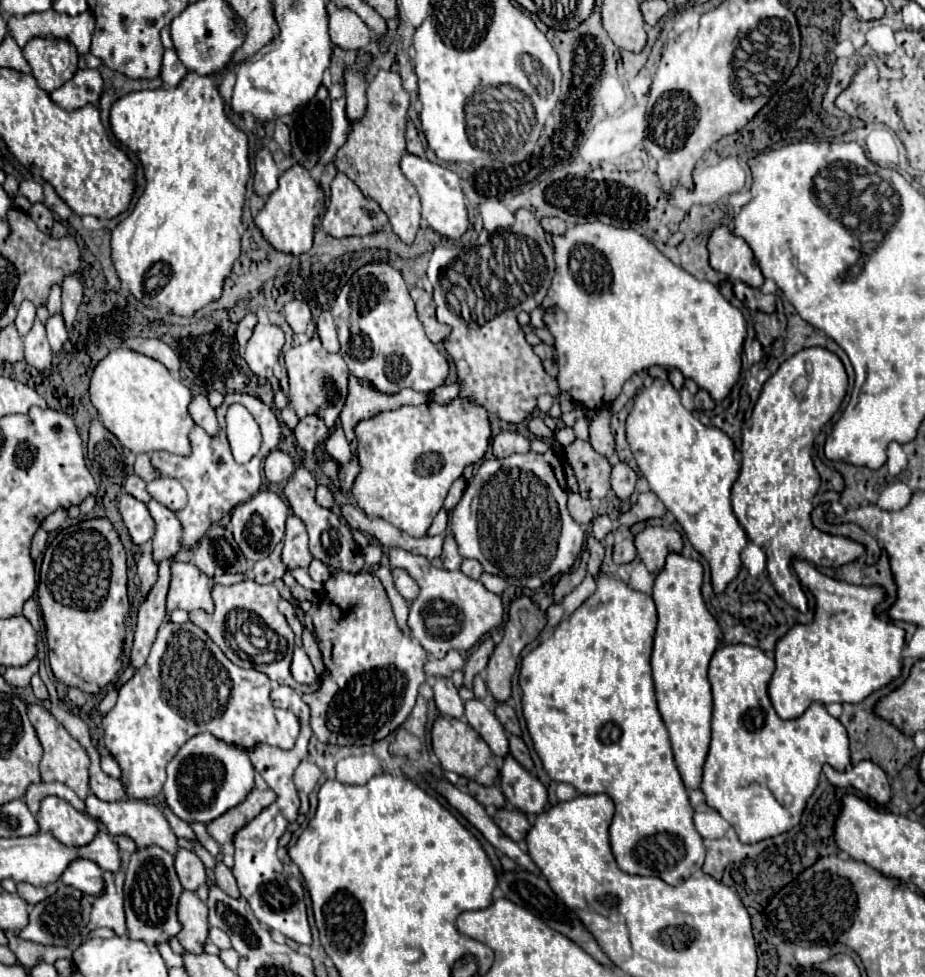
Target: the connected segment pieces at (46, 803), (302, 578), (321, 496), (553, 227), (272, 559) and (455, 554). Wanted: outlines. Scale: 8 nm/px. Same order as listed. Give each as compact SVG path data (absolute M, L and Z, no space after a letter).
M58 796L42 800L38 824L42 826L42 832L54 834L66 846L86 846L98 834L98 824L94 820Z
M296 568L295 570L291 571L294 578L299 582L302 586L305 588L314 590L316 593L318 593L321 588L322 584L318 584L318 582L314 582L310 576L308 576L307 569L303 568Z
M319 485L316 490L316 502L324 507L331 509L334 506L334 498L330 489L326 486Z
M544 218L542 220L542 228L548 232L548 234L564 234L566 232L566 224L560 220L560 218Z
M280 542L268 558L264 558L264 560L260 560L260 562L256 562L256 564L252 566L254 580L256 580L258 584L272 584L274 580L278 580L278 578L284 576L286 568L284 568L284 564L282 564L281 560L282 549L283 542Z
M448 534L444 538L444 550L442 550L442 562L444 562L444 568L446 570L460 570L460 564L462 564L462 556L456 548L456 540L452 534Z

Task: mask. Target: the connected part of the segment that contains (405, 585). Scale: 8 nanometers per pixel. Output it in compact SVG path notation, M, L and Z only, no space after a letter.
M394 570L394 572L392 572L392 578L394 578L394 586L396 586L398 594L400 594L406 602L412 602L412 600L418 596L420 588L418 588L416 580L412 580L412 578L408 576L408 572L404 572L404 570Z

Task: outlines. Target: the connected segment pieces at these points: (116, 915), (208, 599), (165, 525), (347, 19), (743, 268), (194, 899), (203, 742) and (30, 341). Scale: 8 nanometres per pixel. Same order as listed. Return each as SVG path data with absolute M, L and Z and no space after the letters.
M104 872L106 888L104 896L98 896L92 904L92 916L88 922L88 932L96 928L110 928L116 936L126 936L126 920L124 920L124 872Z
M176 562L172 564L172 582L168 590L168 612L180 610L204 610L214 612L212 602L212 582L204 576L192 562Z
M150 500L148 504L150 516L156 522L156 532L152 538L152 558L158 564L160 560L174 556L180 550L180 522L176 520L174 512L162 506L156 500Z
M334 8L328 12L330 18L330 40L342 50L360 50L370 44L370 28L348 8Z
M718 226L708 240L708 250L710 266L716 272L726 274L728 278L742 280L752 288L760 288L764 284L764 276L758 268L758 262L750 246L746 244L744 238L734 236L730 228Z
M184 890L178 904L178 916L182 924L182 932L178 936L180 944L186 952L202 954L204 944L208 940L208 906L194 894Z
M208 732L188 740L172 758L166 772L164 802L184 822L208 824L242 804L254 788L254 768L248 752L240 752L240 748L232 748L230 744L220 744L220 740L208 736Z
M40 320L34 322L32 330L24 338L24 350L26 350L26 362L34 366L40 372L50 370L52 366L52 350L44 332L44 326Z

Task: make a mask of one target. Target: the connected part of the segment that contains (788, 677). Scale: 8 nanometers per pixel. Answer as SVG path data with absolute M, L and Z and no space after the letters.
M794 560L800 582L816 598L812 624L798 624L776 644L776 672L768 694L782 720L794 720L812 702L858 704L872 692L888 686L902 672L902 650L906 632L892 622L880 620L876 606L884 602L882 586L856 586L820 574L810 562Z

